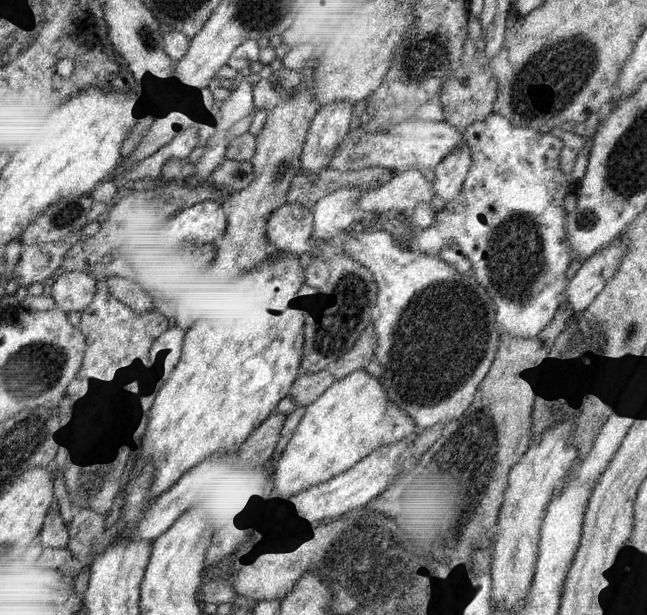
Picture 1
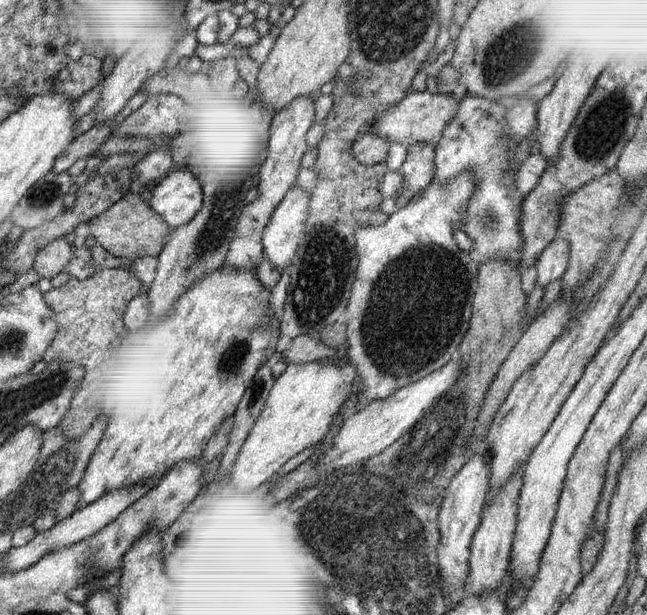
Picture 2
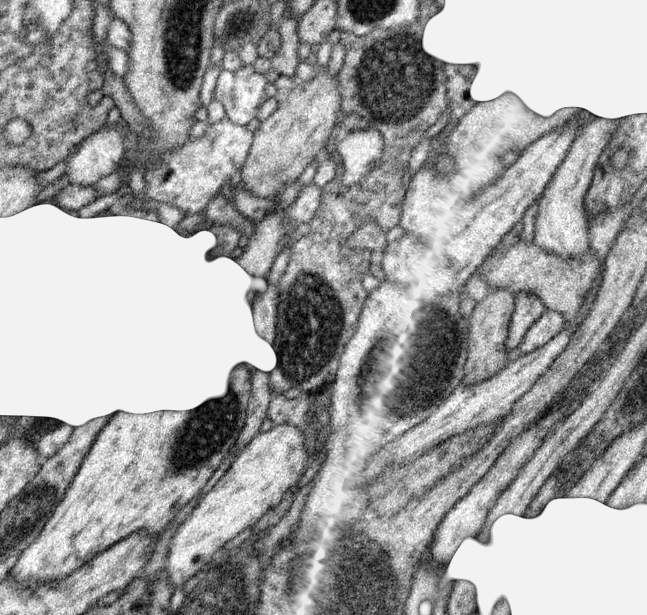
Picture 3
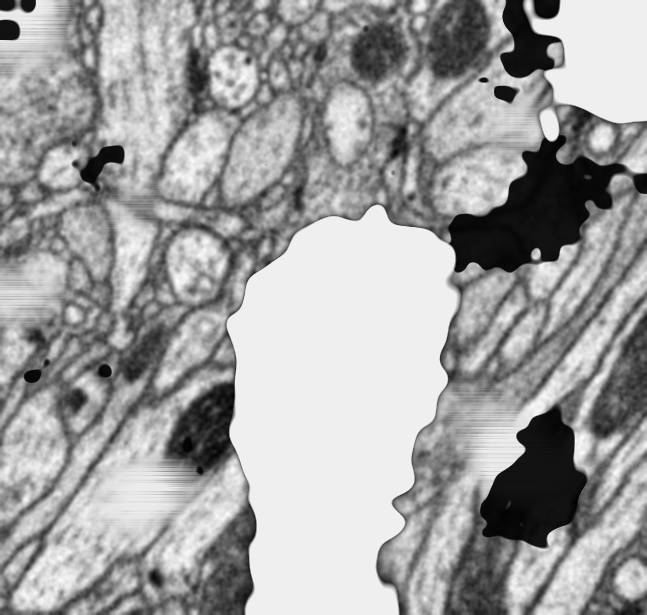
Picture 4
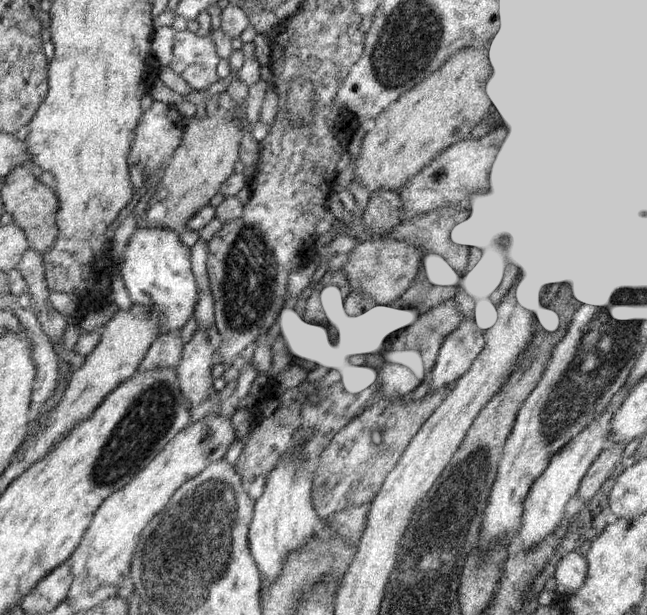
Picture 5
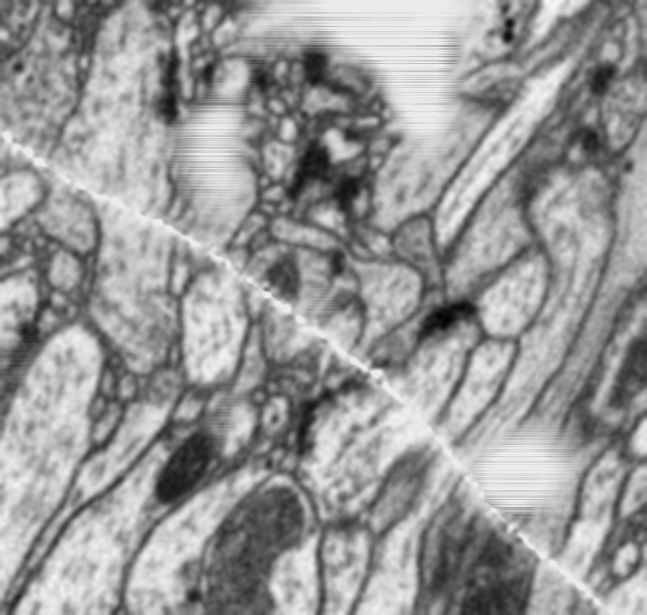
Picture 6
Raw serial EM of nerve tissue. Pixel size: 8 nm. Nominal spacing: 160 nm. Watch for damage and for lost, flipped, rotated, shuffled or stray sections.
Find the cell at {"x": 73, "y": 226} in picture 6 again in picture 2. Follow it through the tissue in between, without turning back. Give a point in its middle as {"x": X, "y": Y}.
{"x": 132, "y": 231}

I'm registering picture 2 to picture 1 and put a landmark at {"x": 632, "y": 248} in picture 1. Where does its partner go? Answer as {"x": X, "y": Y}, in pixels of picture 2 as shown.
{"x": 604, "y": 210}

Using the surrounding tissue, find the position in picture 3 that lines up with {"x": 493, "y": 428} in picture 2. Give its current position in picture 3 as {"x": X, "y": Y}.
{"x": 478, "y": 485}

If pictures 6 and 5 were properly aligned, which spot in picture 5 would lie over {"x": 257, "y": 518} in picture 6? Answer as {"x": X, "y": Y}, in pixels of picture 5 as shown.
{"x": 197, "y": 498}

